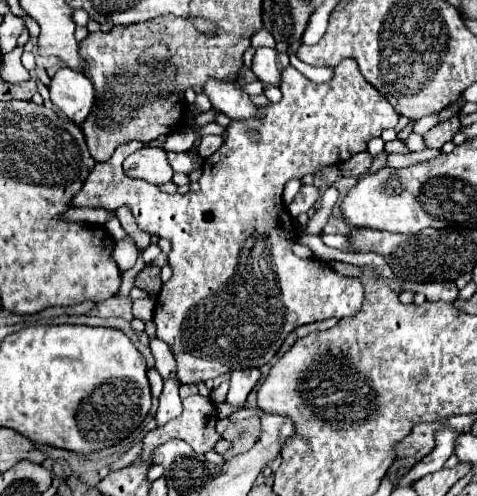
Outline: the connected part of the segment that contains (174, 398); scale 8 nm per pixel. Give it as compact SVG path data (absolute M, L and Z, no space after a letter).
M165 378L163 394L159 398L159 410L155 414L157 426L169 422L171 418L177 418L181 414L181 398L179 398L179 380L177 378Z

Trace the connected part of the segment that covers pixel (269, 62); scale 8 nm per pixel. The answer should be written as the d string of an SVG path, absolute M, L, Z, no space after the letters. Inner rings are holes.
M261 46L261 48L257 48L257 52L253 56L251 70L265 84L279 84L281 70L287 64L289 64L289 54L287 52L279 52L277 48Z

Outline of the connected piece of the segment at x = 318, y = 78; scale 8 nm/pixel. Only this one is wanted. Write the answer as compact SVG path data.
M291 54L291 66L295 66L301 74L305 74L309 80L313 82L323 82L323 80L329 80L331 74L333 74L333 68L325 68L325 66L309 66L305 62L301 62L295 54Z

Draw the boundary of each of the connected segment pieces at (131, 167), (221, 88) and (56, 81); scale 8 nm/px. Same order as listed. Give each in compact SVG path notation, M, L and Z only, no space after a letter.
M143 146L123 162L123 170L129 178L141 178L151 184L169 182L173 168L167 162L165 150L157 146Z
M209 78L203 84L203 94L209 98L215 110L221 110L231 120L243 120L257 116L257 108L237 82L225 82Z
M67 66L59 68L57 74L51 78L49 92L51 102L75 124L83 124L95 104L95 88L91 80Z

